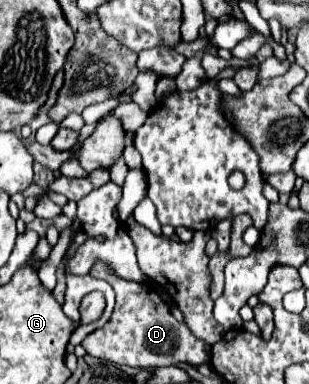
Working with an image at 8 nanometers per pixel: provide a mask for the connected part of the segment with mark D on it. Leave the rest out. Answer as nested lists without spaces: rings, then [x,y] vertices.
[[[95,262],[91,272],[93,278],[101,278],[113,286],[115,292],[115,307],[109,322],[91,332],[81,346],[87,350],[89,356],[111,364],[125,364],[133,368],[155,368],[155,366],[171,366],[179,362],[189,362],[193,366],[203,364],[209,360],[211,346],[207,346],[201,338],[193,336],[185,322],[177,322],[175,316],[169,312],[169,306],[163,298],[145,283],[117,278],[107,264]]]

